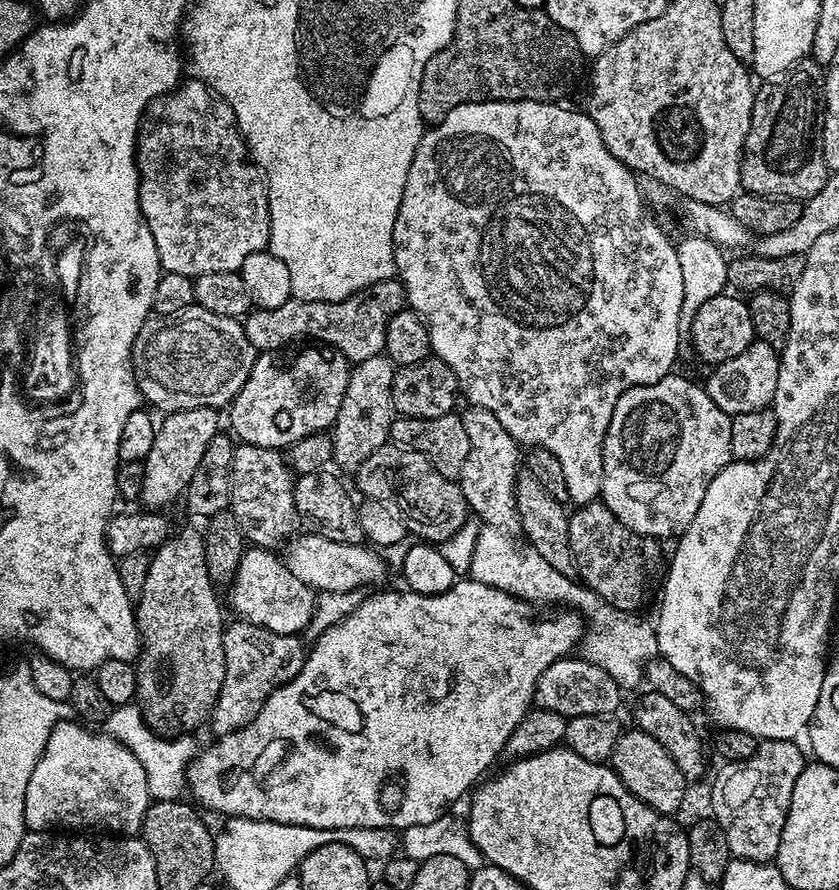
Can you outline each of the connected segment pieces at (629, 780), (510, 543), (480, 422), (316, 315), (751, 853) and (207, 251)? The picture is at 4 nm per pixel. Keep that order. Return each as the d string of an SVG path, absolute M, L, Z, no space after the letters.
M621 731L612 751L610 766L616 771L618 778L622 778L626 790L630 790L630 794L637 796L643 804L650 806L655 812L676 814L680 803L684 800L684 787L686 787L682 770L676 765L674 758L666 754L662 742L650 738L650 734L645 732L631 731Z
M486 526L483 532L477 534L476 545L472 548L472 561L468 564L467 575L471 579L482 582L486 586L494 586L498 590L508 592L512 596L527 598L532 602L537 602L536 600L548 600L544 602L571 601L568 599L575 594L577 581L567 571L555 568L546 558L542 558L542 555L538 554L538 550L532 544L529 544L526 539L521 538L519 535L516 535L517 537L511 536L506 529L500 527L504 526Z
M479 406L465 407L465 412L459 413L462 430L466 441L467 452L464 463L460 465L458 483L466 498L469 509L481 516L484 522L500 522L504 516L503 500L513 495L514 481L512 475L516 472L516 451L518 445L510 434L485 408Z
M396 278L372 284L353 296L334 302L310 302L293 298L277 308L261 308L249 312L242 320L243 339L249 349L276 350L289 342L296 342L299 336L309 336L312 339L309 341L335 349L345 361L359 362L379 356L385 351L387 322L405 304L404 285Z
M760 740L745 760L725 763L717 774L712 784L711 815L733 857L760 864L775 861L794 782L806 763L796 746L791 740Z
M243 136L236 140L182 140L182 150L184 153L180 156L180 164L161 166L160 172L164 175L164 180L145 179L140 190L140 209L144 215L144 221L150 226L150 234L154 234L154 246L158 246L160 267L164 272L193 278L215 272L239 272L242 262L246 262L250 254L265 251L268 247L270 214L268 213L268 185L264 182L264 173L260 171L260 165L252 159Z

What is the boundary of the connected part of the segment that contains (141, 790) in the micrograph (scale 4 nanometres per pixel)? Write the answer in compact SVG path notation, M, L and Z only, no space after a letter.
M64 718L48 732L48 741L30 774L30 782L26 782L23 827L33 828L31 831L36 834L44 834L49 830L88 830L84 828L96 828L101 824L112 831L109 833L135 837L140 832L150 803L146 771L138 758L130 754L128 747L107 731L75 723L71 724L68 718Z

